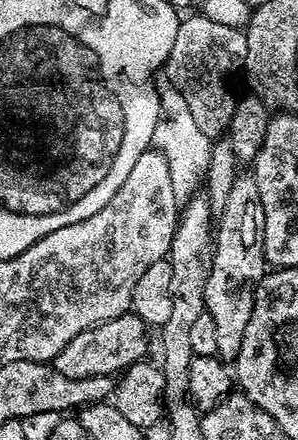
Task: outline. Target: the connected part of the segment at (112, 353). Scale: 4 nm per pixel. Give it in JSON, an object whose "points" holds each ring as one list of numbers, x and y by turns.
{"points":[[135,313,120,315,105,323,99,323,97,327,86,329,74,337,54,360,56,370,71,379,82,377,98,377,99,375,115,376,123,373,134,363,139,362,148,351,148,335,146,324]]}

